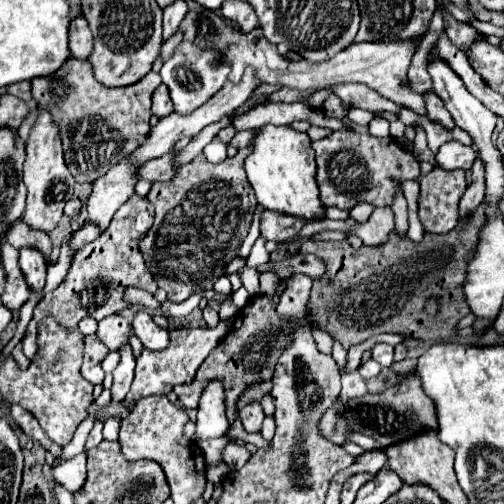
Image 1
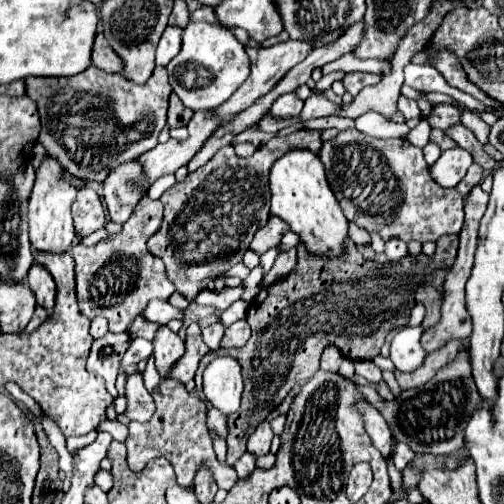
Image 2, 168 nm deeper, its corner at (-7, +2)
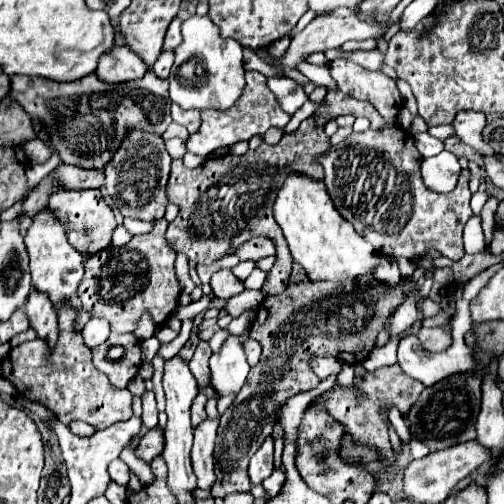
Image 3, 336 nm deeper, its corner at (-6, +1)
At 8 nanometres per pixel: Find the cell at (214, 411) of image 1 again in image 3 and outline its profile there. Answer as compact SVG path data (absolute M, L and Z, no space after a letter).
M250 325L242 335L230 335L222 349L210 357L210 385L218 397L238 395L246 381L250 365L246 361L242 341L248 331Z

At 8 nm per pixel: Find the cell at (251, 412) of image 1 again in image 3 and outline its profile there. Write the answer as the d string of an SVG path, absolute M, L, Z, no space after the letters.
M272 435L264 439L264 443L260 445L260 449L252 455L250 465L248 465L248 475L252 483L262 483L266 477L270 477L272 469L274 469L274 445L272 445Z

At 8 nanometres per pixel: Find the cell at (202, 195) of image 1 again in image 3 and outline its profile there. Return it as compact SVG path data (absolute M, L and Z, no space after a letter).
M328 91L326 101L318 111L320 119L308 117L300 123L294 133L284 133L278 145L262 143L256 151L248 151L246 155L228 153L218 159L208 159L196 169L186 169L182 165L182 159L172 161L172 173L166 185L166 195L168 201L180 207L180 211L178 217L166 229L166 243L170 245L170 249L176 253L184 253L188 257L188 265L194 269L198 267L198 263L214 263L226 255L236 253L238 247L252 237L270 237L276 245L278 265L267 273L261 291L264 295L280 293L290 279L292 261L286 239L278 223L274 221L272 203L276 199L278 187L286 179L288 169L306 173L314 179L322 179L322 165L318 159L324 151L330 149L328 137L324 133L324 123L338 115L364 115L370 119L372 129L380 129L386 125L374 105L362 105L362 101L342 95L342 91Z

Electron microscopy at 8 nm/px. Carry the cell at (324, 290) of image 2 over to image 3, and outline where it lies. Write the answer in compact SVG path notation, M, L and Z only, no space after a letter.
M294 265L292 277L290 277L286 289L278 295L264 297L264 301L258 305L258 313L252 321L250 337L256 339L262 345L262 357L260 357L258 365L254 365L250 369L248 379L246 379L242 391L238 393L238 397L234 399L234 403L220 417L216 451L214 451L216 483L210 489L212 497L224 497L224 495L234 493L234 491L250 491L250 479L248 479L248 473L246 473L248 461L258 451L262 441L272 433L272 427L276 423L274 419L276 419L282 403L286 403L296 393L318 387L318 383L320 383L318 375L314 375L314 371L310 367L310 359L314 359L314 355L324 355L324 357L336 357L338 361L348 363L348 365L358 365L358 363L366 361L366 357L370 355L370 349L376 343L376 335L384 327L392 309L398 307L406 299L400 285L398 287L388 287L380 281L372 281L372 283L356 281L354 291L338 293L338 295L332 293L324 299L314 299L314 285L316 283L310 283L306 279L306 273L302 271L302 267L300 267L300 273L298 273L298 265Z

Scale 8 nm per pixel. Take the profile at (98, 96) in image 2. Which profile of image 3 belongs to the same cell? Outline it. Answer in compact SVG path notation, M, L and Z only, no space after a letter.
M146 71L142 79L126 83L106 83L96 73L70 83L14 75L10 97L44 125L48 145L60 155L62 163L82 169L102 169L114 157L122 139L126 139L126 131L142 125L142 129L146 127L144 131L162 135L172 123L168 81L158 79L152 71Z

